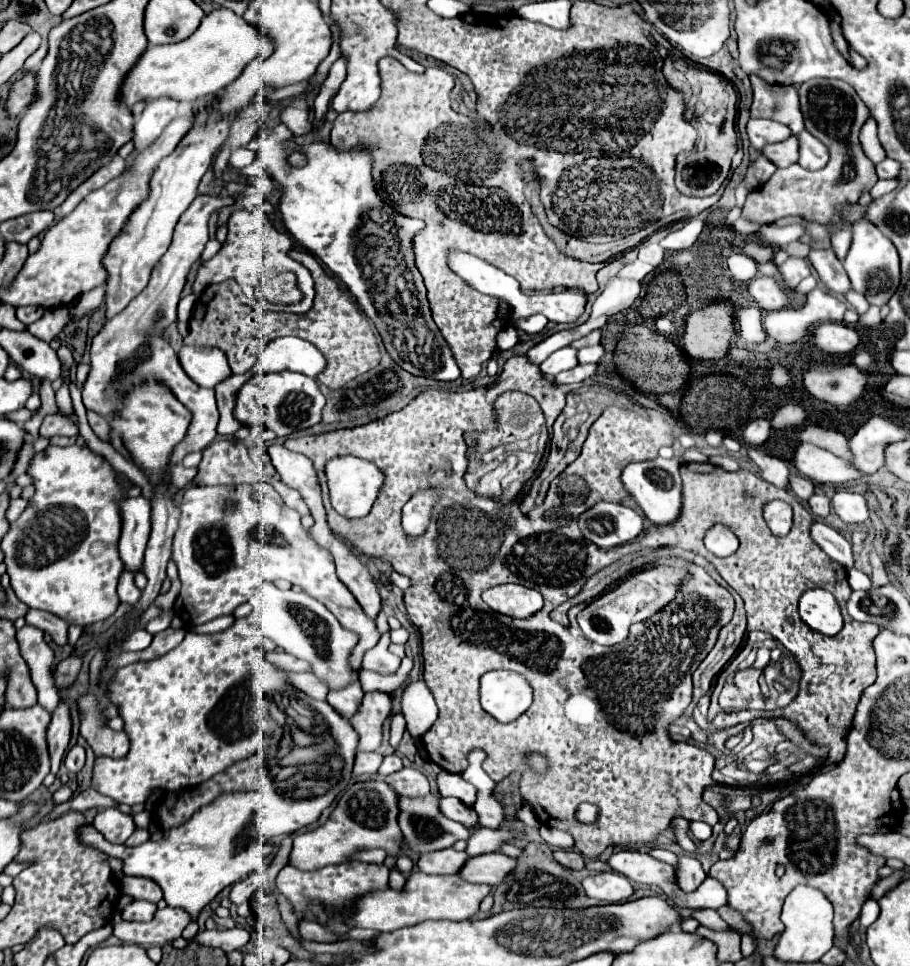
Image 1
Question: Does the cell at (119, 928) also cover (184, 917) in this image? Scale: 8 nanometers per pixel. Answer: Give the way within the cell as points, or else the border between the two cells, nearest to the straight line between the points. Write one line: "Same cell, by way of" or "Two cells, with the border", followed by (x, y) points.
Same cell, by way of (131, 927), (139, 927)

